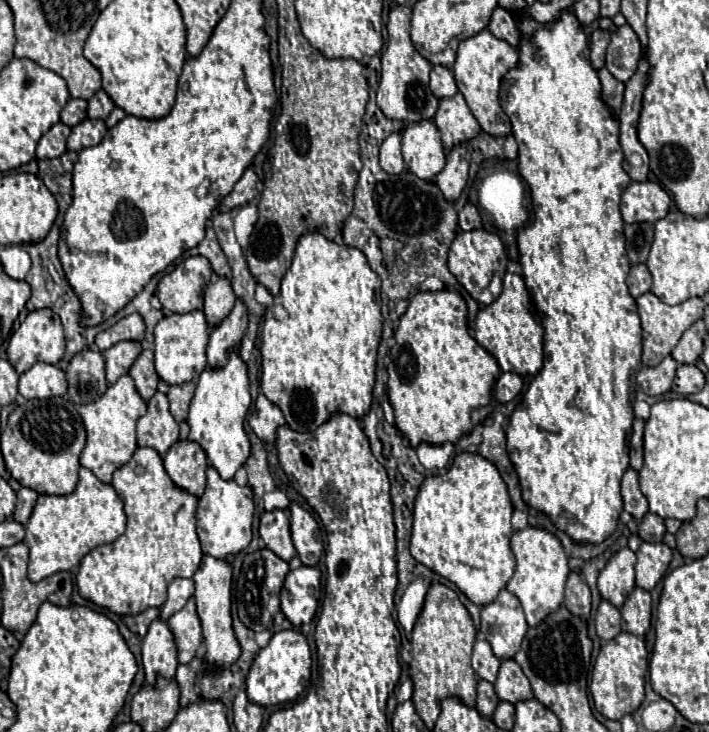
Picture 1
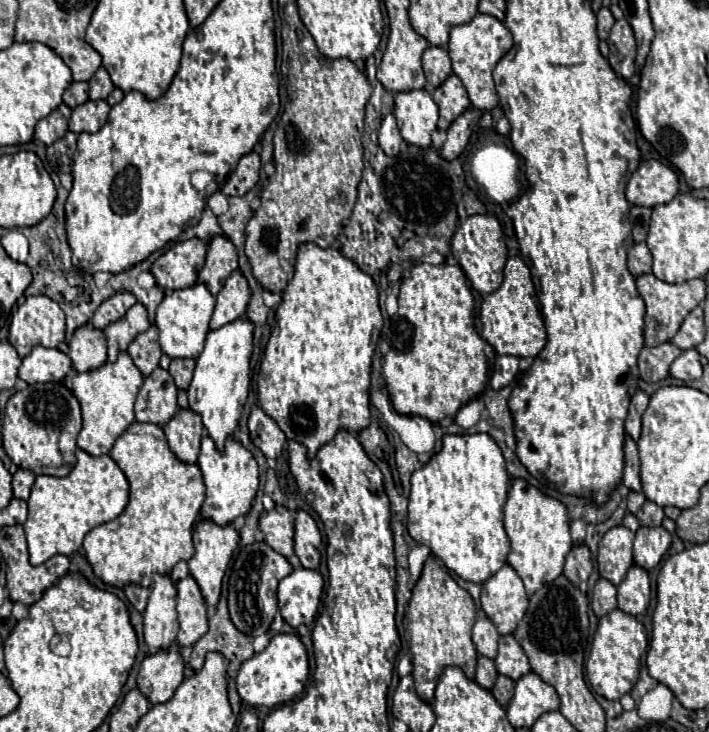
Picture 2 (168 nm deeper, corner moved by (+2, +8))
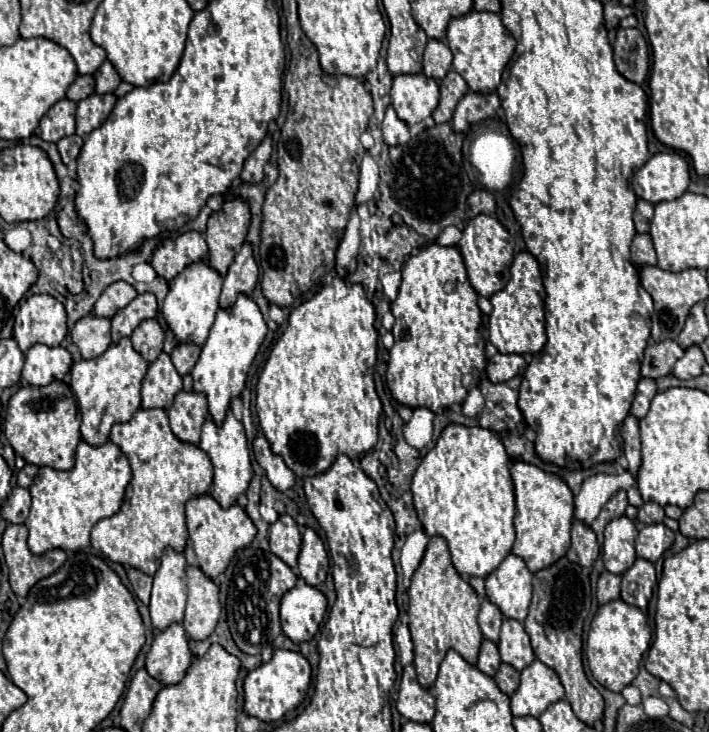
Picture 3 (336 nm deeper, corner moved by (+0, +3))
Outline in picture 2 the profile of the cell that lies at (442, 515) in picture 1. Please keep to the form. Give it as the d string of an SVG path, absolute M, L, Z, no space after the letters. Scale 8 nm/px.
M463 433L443 437L443 447L411 477L409 535L431 549L443 565L459 577L483 583L509 553L509 537L503 527L503 505L509 493L509 475L501 449L487 433Z

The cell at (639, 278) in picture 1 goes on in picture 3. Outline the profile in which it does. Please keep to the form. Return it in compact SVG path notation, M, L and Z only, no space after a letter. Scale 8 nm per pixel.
M637 234L631 246L631 262L637 268L643 266L655 266L657 264L657 256L655 256L655 248L651 242L649 234Z

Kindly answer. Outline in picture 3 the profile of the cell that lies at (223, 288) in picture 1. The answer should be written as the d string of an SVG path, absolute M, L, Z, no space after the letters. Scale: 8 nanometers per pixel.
M227 198L221 214L211 214L205 240L209 246L209 266L221 276L227 274L239 246L243 246L249 226L249 208L239 198Z

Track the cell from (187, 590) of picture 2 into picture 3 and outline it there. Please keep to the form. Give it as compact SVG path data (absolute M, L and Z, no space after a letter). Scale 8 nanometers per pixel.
M199 566L187 568L187 608L183 628L191 640L207 640L219 620L219 588Z

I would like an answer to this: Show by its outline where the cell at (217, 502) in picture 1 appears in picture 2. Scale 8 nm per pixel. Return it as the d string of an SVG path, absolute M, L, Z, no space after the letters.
M205 435L201 439L201 453L199 453L197 465L203 471L203 479L205 479L205 487L207 487L207 495L205 495L205 501L201 507L203 519L211 519L217 525L225 525L225 523L231 523L235 517L245 515L251 509L253 497L257 493L257 485L259 485L257 461L251 455L251 451L247 451L233 435L227 437L223 451L219 451L215 447L213 439L209 435Z

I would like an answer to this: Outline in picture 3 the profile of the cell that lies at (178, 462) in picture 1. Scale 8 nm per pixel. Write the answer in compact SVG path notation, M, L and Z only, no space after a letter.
M179 392L173 406L167 410L173 434L187 444L197 446L201 426L207 420L207 400L203 394Z

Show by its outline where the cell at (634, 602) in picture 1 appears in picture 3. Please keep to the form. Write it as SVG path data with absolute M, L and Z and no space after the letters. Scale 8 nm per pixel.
M637 560L625 574L621 582L621 598L631 606L639 606L643 612L647 610L649 598L653 594L653 586L657 584L655 568L647 560Z

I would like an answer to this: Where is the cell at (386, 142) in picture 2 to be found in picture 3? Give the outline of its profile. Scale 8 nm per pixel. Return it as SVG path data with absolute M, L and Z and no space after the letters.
M389 106L385 112L381 132L383 132L383 140L387 146L403 146L409 142L409 126L397 118L393 106Z

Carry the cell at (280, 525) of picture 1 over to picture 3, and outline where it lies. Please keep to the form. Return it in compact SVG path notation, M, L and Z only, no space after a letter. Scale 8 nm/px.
M289 514L279 516L279 520L269 526L269 544L271 544L271 552L279 556L287 566L291 568L297 566L301 532L297 522Z

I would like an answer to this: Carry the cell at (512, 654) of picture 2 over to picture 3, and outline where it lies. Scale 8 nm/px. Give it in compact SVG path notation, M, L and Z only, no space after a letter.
M503 620L501 640L497 648L501 654L501 662L513 666L519 672L535 660L529 636L525 634L523 624L517 620Z

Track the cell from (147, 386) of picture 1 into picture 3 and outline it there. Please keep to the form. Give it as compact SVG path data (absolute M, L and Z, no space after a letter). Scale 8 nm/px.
M145 320L141 322L135 332L131 334L133 348L151 364L155 358L163 352L163 338L165 330L159 326L157 320Z

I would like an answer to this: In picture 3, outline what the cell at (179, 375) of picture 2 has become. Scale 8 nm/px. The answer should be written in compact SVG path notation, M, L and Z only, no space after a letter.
M177 344L175 346L171 360L173 360L173 366L179 372L179 376L187 376L193 370L195 362L199 360L199 352L201 352L201 348L195 344Z

